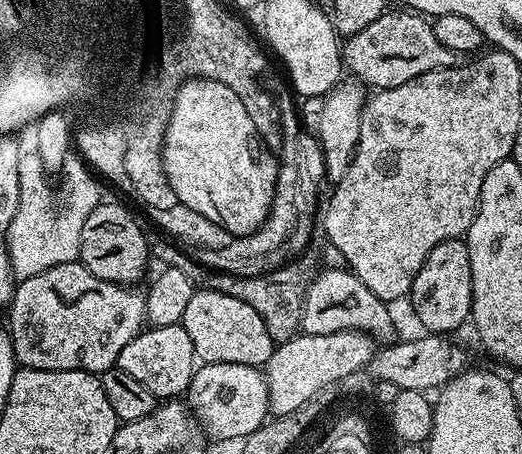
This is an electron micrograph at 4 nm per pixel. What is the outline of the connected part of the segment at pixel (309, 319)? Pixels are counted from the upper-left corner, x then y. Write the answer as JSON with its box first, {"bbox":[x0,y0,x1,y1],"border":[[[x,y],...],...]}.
{"bbox":[302,268,395,343],"border":[[[349,268],[327,269],[313,274],[306,287],[306,298],[302,301],[302,333],[328,335],[341,329],[357,329],[370,334],[378,343],[390,343],[395,340],[394,317],[390,314],[391,306],[382,301]]]}

